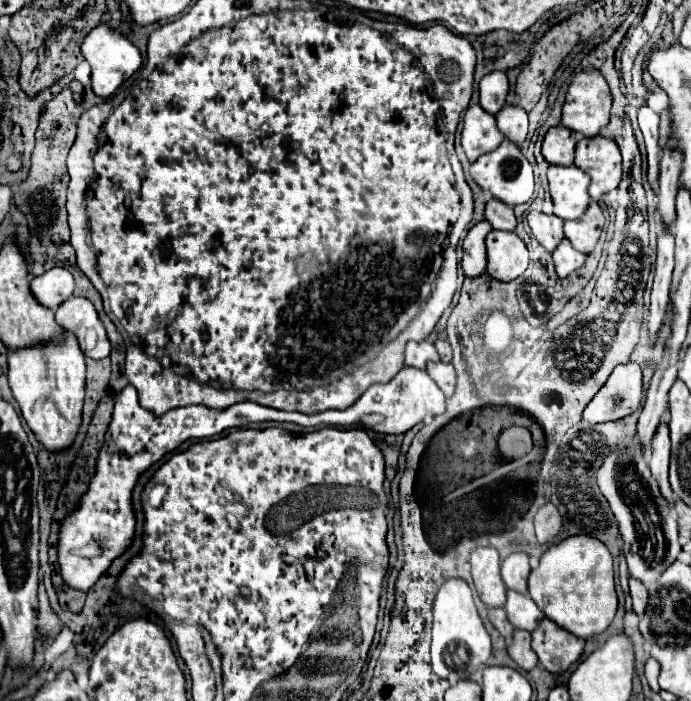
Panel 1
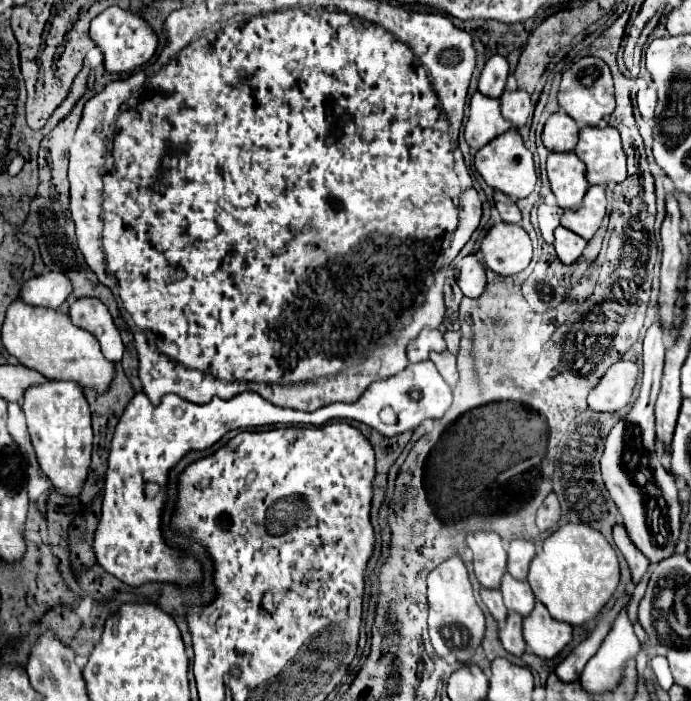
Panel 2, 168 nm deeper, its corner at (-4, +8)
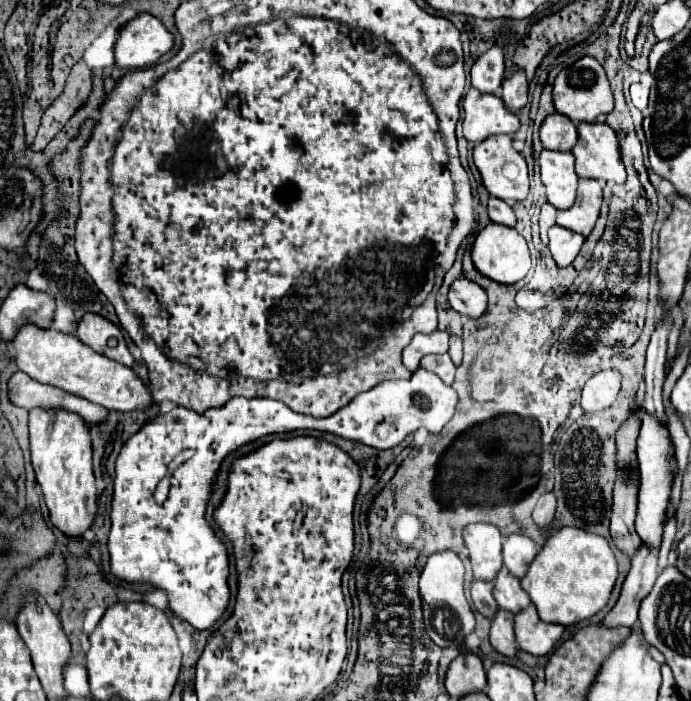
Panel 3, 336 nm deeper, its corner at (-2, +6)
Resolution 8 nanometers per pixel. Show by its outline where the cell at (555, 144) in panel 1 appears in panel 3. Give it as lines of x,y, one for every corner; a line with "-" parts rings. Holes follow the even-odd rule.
554,113
546,117
540,127
540,141
544,149
570,151
576,145
576,139
578,139
576,125
570,119
566,119
566,115

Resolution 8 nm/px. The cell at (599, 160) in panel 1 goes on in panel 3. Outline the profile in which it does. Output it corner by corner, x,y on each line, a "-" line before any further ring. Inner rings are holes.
578,123
578,143
572,153
580,179
626,181
618,137
606,123

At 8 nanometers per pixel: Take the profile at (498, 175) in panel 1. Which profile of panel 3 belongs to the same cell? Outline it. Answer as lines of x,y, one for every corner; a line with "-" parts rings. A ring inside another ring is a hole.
492,135
490,139
484,139
474,147
472,153
474,165
478,167
482,175
482,183
488,189
490,195
498,199
512,199
512,201
524,201
528,195
528,167
522,157
512,147
512,137
510,135

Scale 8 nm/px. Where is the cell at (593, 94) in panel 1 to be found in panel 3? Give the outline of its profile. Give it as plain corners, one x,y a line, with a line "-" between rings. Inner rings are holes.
582,57
574,65
562,69
558,73
556,81
554,81
554,93
552,95
554,95
556,111
566,115
574,123
582,123
582,121
592,123
592,121
596,121
598,115
610,113
614,109
610,83
606,79
606,73
604,73
602,65
594,57

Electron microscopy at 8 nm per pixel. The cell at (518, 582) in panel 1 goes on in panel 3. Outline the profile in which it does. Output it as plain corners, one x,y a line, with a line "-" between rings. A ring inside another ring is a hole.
508,535
504,541
504,567
518,579
522,579
536,557
536,543
526,535

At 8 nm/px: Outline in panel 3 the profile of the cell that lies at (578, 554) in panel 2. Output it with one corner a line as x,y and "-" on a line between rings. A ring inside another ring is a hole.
562,527
534,557
528,573
522,577
522,589
530,595
542,621
574,625
596,615
608,603
616,577
618,565
604,537
576,527

